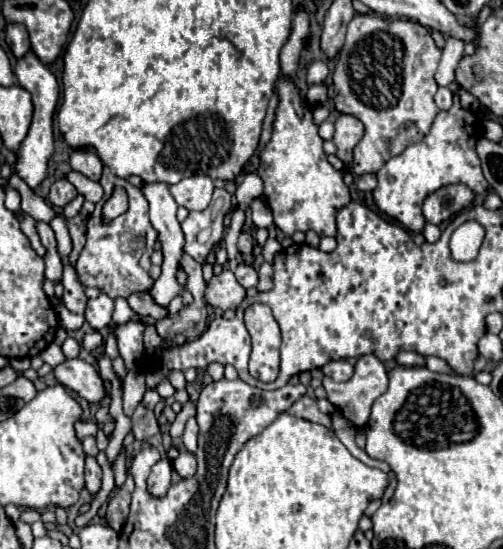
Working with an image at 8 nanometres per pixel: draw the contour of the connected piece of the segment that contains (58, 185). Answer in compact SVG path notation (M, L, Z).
M66 177L56 179L50 187L50 203L56 207L64 207L72 199L76 199L76 195L78 195L78 191L74 189L74 185Z

